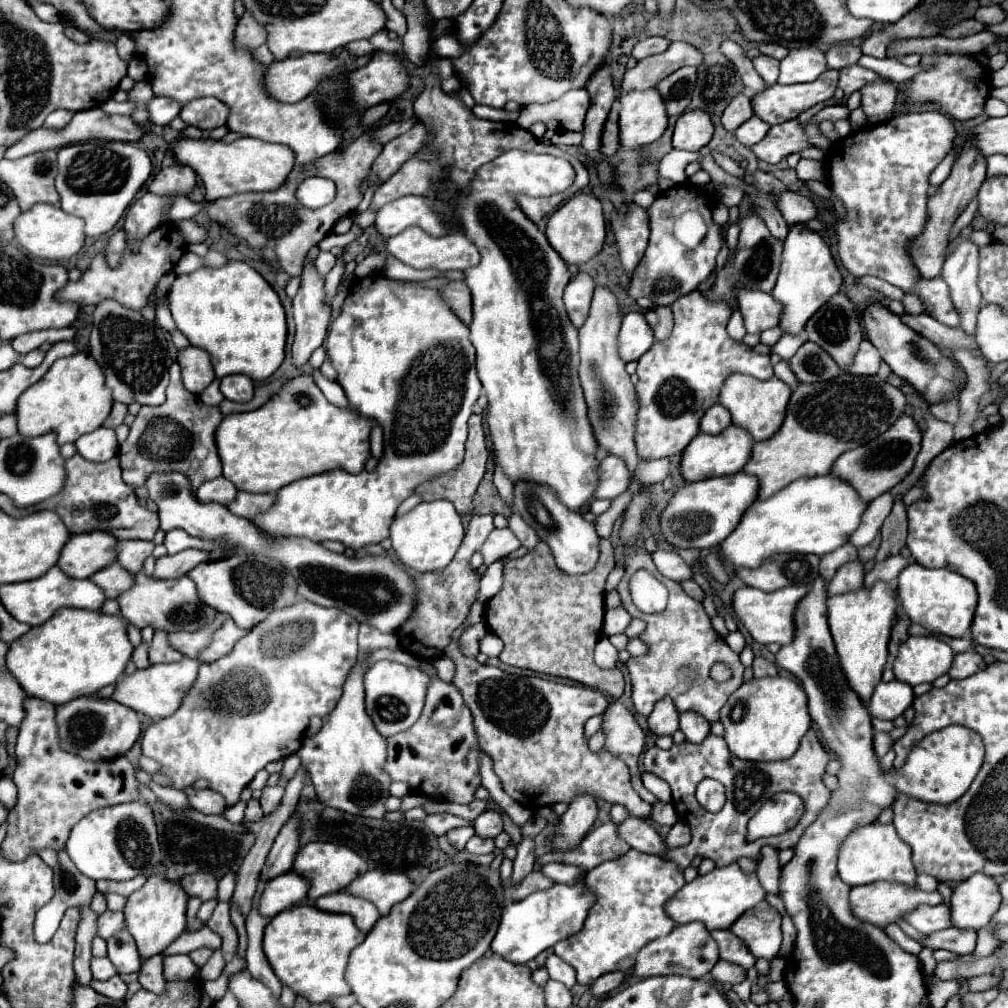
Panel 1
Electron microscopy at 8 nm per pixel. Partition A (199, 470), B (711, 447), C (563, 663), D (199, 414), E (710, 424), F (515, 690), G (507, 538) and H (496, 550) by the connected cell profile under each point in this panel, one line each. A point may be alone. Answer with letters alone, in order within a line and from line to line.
A D
B
C
E
F
G H

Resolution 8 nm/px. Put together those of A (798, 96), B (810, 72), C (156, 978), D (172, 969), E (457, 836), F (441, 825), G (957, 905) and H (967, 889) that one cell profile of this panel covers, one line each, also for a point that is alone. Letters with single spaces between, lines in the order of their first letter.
A
B
C
D
E
F
G H

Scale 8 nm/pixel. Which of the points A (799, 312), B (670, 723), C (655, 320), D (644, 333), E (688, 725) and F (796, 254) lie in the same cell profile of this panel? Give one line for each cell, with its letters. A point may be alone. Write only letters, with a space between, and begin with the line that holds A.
A F
B
C
D
E

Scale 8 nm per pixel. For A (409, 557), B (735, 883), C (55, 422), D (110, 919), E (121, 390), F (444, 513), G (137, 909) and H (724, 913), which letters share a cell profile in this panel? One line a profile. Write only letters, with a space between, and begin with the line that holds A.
A F
B H
C
D
E
G

